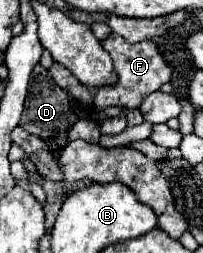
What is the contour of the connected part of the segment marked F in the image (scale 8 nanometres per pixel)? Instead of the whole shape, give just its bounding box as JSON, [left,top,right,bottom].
[50,36,172,112]

